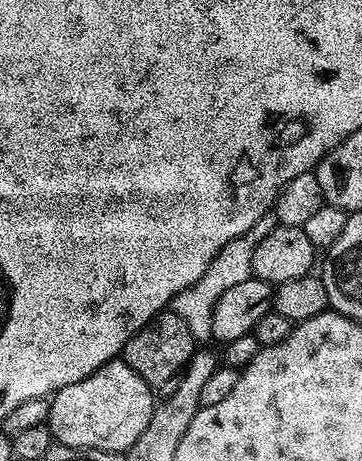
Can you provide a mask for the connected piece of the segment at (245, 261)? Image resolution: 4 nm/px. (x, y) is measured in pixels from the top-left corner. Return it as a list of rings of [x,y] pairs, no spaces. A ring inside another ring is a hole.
[[[268,213],[260,220],[256,220],[256,224],[252,224],[252,228],[244,232],[244,236],[236,236],[236,240],[228,240],[228,244],[224,244],[224,248],[216,252],[212,264],[204,268],[204,276],[200,276],[196,284],[184,288],[184,292],[180,292],[170,301],[169,309],[173,310],[176,316],[180,316],[184,324],[188,324],[188,332],[192,332],[195,343],[206,344],[211,341],[212,312],[216,308],[216,300],[220,300],[220,296],[224,296],[228,288],[233,288],[234,285],[251,278],[252,252],[256,244],[260,244],[260,240],[264,240],[264,236],[268,236],[268,232],[274,230],[275,225],[276,219],[273,213]]]

